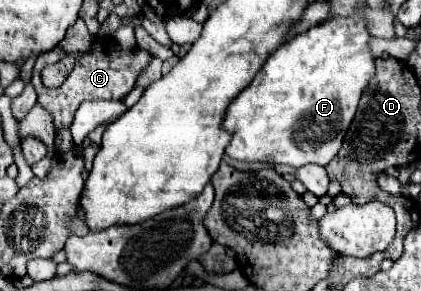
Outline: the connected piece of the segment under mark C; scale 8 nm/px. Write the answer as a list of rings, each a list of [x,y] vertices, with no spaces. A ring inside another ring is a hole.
[[[94,37],[88,51],[76,59],[76,65],[74,65],[72,73],[68,75],[66,83],[58,89],[46,89],[40,79],[42,67],[56,63],[64,55],[66,55],[66,51],[60,47],[56,47],[54,51],[48,51],[46,55],[40,55],[34,63],[34,75],[32,75],[32,85],[38,93],[38,103],[42,103],[42,107],[46,107],[46,111],[52,113],[52,123],[54,123],[56,133],[62,129],[68,129],[72,125],[74,113],[80,107],[80,103],[94,101],[94,99],[124,99],[134,89],[138,75],[152,61],[152,55],[140,47],[122,49],[114,37]]]

